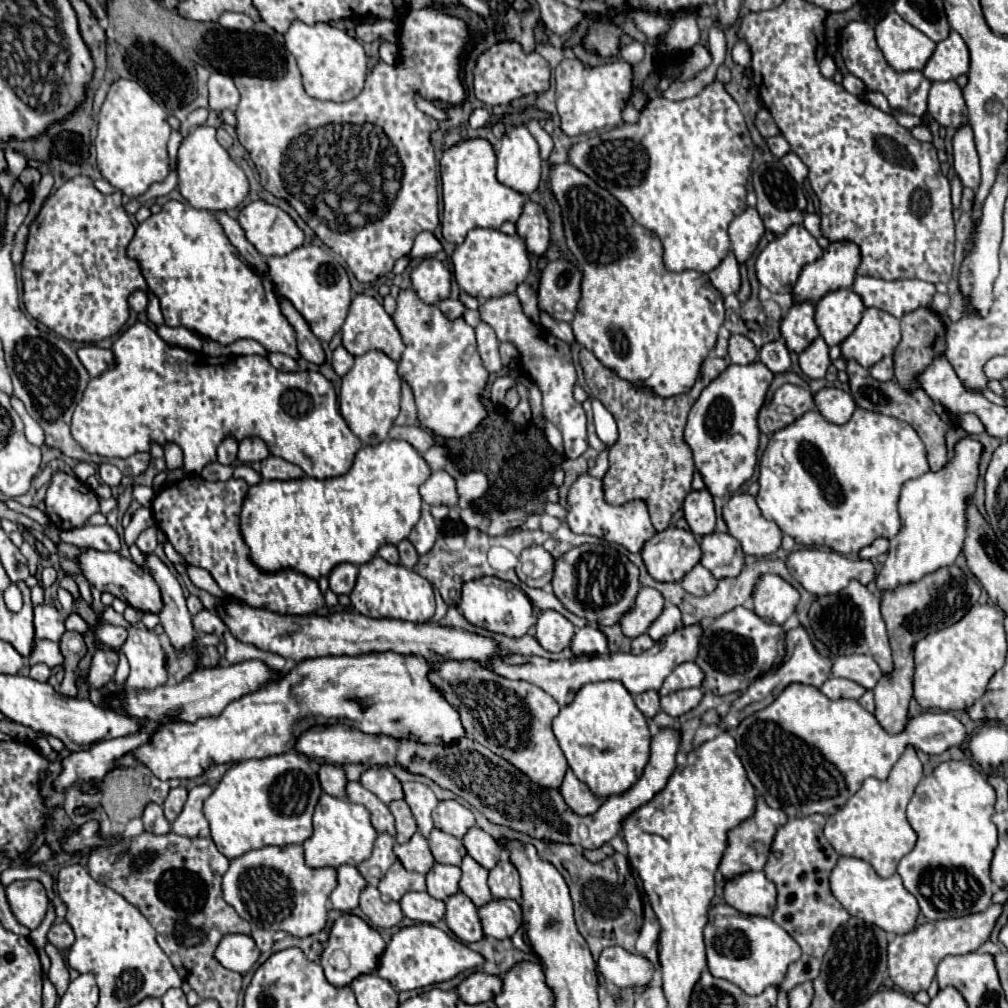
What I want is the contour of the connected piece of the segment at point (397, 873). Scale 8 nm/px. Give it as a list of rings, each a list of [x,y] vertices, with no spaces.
[[[395,862],[379,882],[383,902],[401,900],[401,896],[411,890],[425,890],[425,876],[405,870],[401,862]]]

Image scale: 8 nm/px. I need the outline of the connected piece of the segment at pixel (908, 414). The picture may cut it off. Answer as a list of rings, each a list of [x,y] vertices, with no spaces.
[[[849,360],[847,362],[847,374],[849,374],[849,386],[851,386],[851,396],[855,400],[855,404],[859,408],[865,408],[865,410],[871,410],[871,412],[881,412],[885,416],[893,416],[893,418],[899,418],[907,424],[913,426],[913,430],[919,434],[919,438],[923,440],[925,444],[925,450],[927,450],[927,460],[929,460],[929,466],[931,470],[941,470],[945,464],[947,464],[947,446],[945,446],[945,434],[949,428],[953,428],[953,422],[951,422],[951,416],[949,412],[941,406],[941,404],[935,404],[927,394],[925,390],[917,388],[913,392],[905,392],[897,380],[889,380],[889,382],[879,382],[875,380],[867,368],[863,368],[859,362],[853,362]]]

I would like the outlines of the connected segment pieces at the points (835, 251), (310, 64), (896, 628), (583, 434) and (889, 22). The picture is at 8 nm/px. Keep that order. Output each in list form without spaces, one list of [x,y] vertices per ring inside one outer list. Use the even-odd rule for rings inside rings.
[[[831,242],[821,258],[803,268],[793,298],[797,302],[817,302],[833,290],[851,288],[859,262],[861,252],[855,242]]]
[[[295,20],[291,22],[283,38],[285,38],[287,50],[295,56],[299,64],[299,70],[303,74],[303,86],[309,96],[317,100],[345,102],[361,94],[365,76],[367,76],[367,56],[363,46],[347,32],[337,30],[331,24],[307,26]]]
[[[943,566],[933,574],[925,574],[925,578],[897,586],[895,590],[885,590],[881,594],[881,614],[887,624],[889,642],[893,650],[895,670],[889,676],[883,676],[873,694],[875,694],[875,718],[889,734],[899,734],[907,724],[907,708],[909,700],[913,698],[913,646],[919,638],[937,632],[953,622],[959,622],[971,606],[977,604],[981,596],[979,584],[965,574],[959,566]],[[955,596],[955,598],[951,598]]]
[[[507,294],[501,298],[485,300],[479,306],[481,320],[487,322],[501,342],[511,342],[519,352],[519,362],[525,374],[535,380],[543,394],[543,416],[545,420],[553,422],[559,432],[563,434],[565,442],[565,454],[567,458],[577,458],[587,450],[587,418],[581,402],[573,398],[573,388],[577,384],[577,372],[571,358],[571,348],[567,342],[559,340],[551,332],[547,332],[543,326],[537,326],[531,322],[521,308],[521,302],[515,294]]]
[[[889,12],[875,28],[877,44],[897,72],[923,70],[935,50],[935,42],[905,22],[897,12]]]

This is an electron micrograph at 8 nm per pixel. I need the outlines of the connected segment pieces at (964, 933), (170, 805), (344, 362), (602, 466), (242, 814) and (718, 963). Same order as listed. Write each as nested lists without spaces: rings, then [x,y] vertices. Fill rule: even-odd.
[[[991,904],[981,914],[969,914],[965,918],[947,918],[937,922],[925,922],[907,934],[895,936],[889,944],[889,976],[907,994],[927,990],[935,978],[937,964],[949,954],[975,952],[989,940],[997,918],[1003,912],[1003,904]]]
[[[179,786],[179,788],[173,788],[173,790],[169,792],[169,796],[167,796],[165,804],[163,804],[165,818],[167,818],[169,822],[173,822],[173,820],[179,816],[185,800],[187,800],[187,790],[185,790],[185,788]]]
[[[339,346],[335,352],[333,352],[333,358],[331,358],[331,368],[335,370],[335,374],[341,378],[345,376],[353,366],[353,356],[343,348]]]
[[[606,446],[606,448],[601,452],[601,458],[596,459],[595,466],[588,470],[588,473],[591,476],[594,476],[600,479],[604,477],[604,475],[609,469],[608,452],[609,452],[609,447]]]
[[[297,750],[269,758],[251,758],[233,764],[213,794],[205,800],[203,812],[211,824],[211,838],[217,850],[229,860],[263,846],[303,844],[313,834],[313,810],[321,796],[321,784],[311,760]]]
[[[719,904],[719,906],[711,906],[709,908],[709,924],[705,926],[705,946],[707,946],[707,964],[709,964],[709,970],[711,970],[711,974],[715,976],[715,978],[723,978],[723,980],[729,980],[729,982],[733,982],[735,986],[739,986],[743,992],[747,992],[747,994],[751,994],[751,996],[755,996],[755,994],[761,994],[767,986],[779,986],[781,984],[781,980],[785,978],[785,974],[787,974],[787,966],[791,964],[791,962],[795,962],[799,956],[801,956],[801,948],[797,946],[797,942],[793,942],[793,938],[781,928],[781,926],[777,926],[771,918],[763,918],[763,916],[747,916],[747,914],[741,914],[741,912],[733,912],[733,914],[723,914],[723,910],[727,908],[727,912],[731,912],[729,910],[729,906],[727,904]]]

